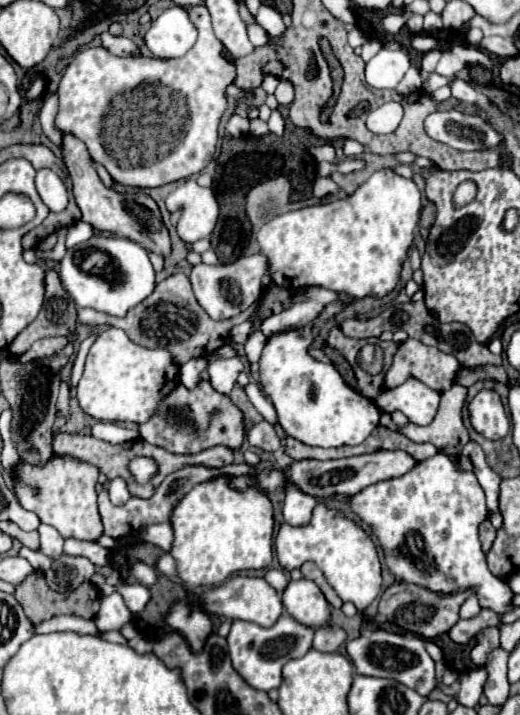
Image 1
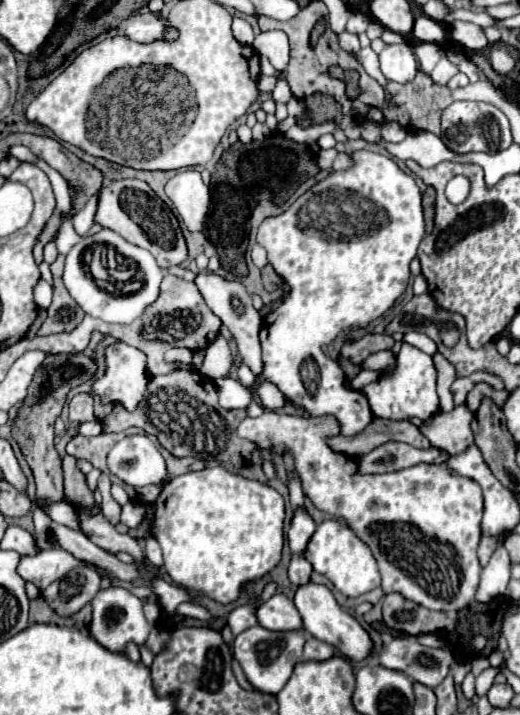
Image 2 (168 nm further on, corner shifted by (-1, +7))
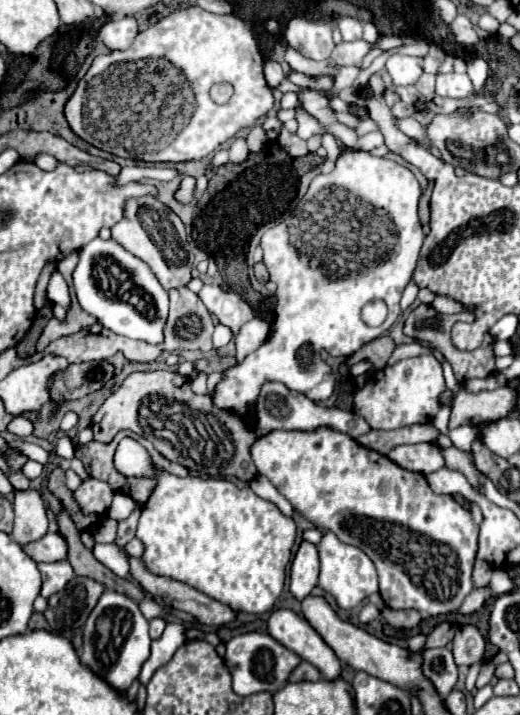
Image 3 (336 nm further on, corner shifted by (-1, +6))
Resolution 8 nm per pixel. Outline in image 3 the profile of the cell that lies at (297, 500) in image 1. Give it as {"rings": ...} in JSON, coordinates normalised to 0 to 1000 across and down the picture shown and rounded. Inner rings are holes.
{"rings":[[[583,755],[560,789],[560,806],[556,806],[560,831],[571,839],[583,839],[587,834],[594,834],[602,820],[610,817],[610,806],[613,806],[610,764]]]}

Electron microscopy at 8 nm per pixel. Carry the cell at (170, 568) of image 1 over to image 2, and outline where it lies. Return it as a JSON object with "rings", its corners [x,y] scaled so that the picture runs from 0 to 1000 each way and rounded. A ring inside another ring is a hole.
{"rings":[[[294,751],[279,754],[279,779],[287,787],[294,787],[298,793],[313,790],[313,779],[310,779],[310,765],[302,762],[302,757]]]}

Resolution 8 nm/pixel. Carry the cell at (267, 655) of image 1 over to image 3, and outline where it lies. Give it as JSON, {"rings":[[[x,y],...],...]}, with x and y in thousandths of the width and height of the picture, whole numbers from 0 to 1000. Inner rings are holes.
{"rings":[[[471,884],[444,892],[437,901],[433,929],[448,945],[448,965],[463,973],[479,973],[490,968],[533,968],[563,940],[563,934],[579,926],[571,915],[556,906],[540,903],[529,892],[510,884]]]}

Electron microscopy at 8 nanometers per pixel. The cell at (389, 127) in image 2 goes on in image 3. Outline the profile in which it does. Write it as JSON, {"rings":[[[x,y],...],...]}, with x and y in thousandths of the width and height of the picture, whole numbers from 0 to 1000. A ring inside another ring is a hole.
{"rings":[[[729,182],[702,187],[690,193],[690,199],[681,204],[681,208],[710,211],[725,207],[738,200],[738,192]]]}

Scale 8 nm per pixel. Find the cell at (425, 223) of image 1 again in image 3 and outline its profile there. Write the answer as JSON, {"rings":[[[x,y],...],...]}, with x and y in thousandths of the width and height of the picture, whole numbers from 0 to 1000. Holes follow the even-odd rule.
{"rings":[[[825,257],[813,266],[810,277],[806,277],[806,305],[810,305],[810,313],[813,313],[817,327],[825,327],[825,280],[829,280],[829,266],[833,266],[833,260]]]}

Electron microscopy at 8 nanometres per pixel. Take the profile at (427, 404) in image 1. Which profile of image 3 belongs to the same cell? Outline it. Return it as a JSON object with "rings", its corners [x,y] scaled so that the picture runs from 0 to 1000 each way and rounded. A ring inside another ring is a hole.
{"rings":[[[810,495],[763,506],[760,512],[717,520],[702,540],[683,551],[679,576],[710,590],[713,599],[760,601],[790,593],[829,590],[844,573],[844,551],[856,545],[852,517],[837,498]]]}

